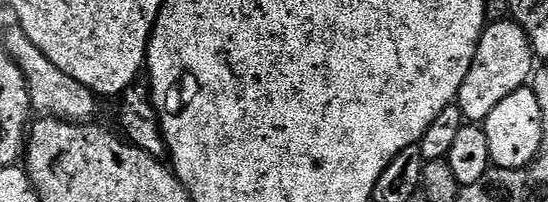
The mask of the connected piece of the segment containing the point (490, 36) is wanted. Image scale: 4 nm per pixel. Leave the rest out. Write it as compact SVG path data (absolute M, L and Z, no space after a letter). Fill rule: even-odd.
M514 19L506 20L492 20L484 28L483 34L479 36L475 58L469 67L469 75L465 75L465 83L461 83L459 88L457 109L459 105L460 111L467 116L468 122L486 121L489 111L493 111L493 107L497 107L497 103L501 103L505 95L513 95L513 91L524 88L532 80L531 41Z

